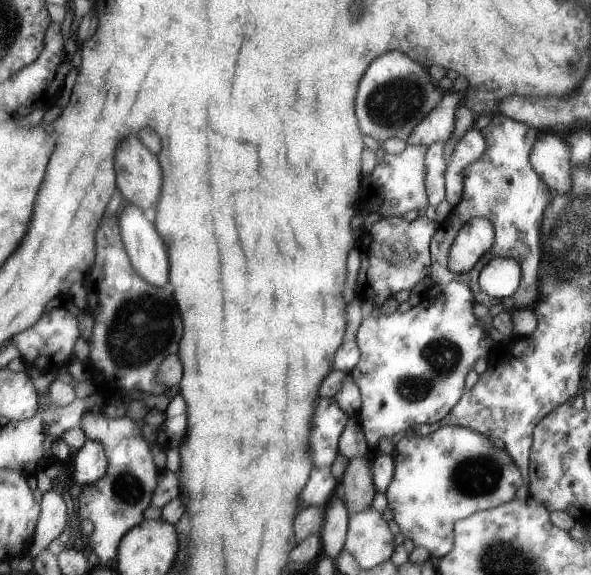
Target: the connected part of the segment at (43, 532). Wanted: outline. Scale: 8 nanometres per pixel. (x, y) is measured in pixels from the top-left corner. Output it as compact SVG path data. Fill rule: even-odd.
M58 486L53 487L42 497L41 517L38 518L37 532L34 533L33 545L29 550L32 557L46 549L52 540L60 536L66 528L68 518L61 489Z

